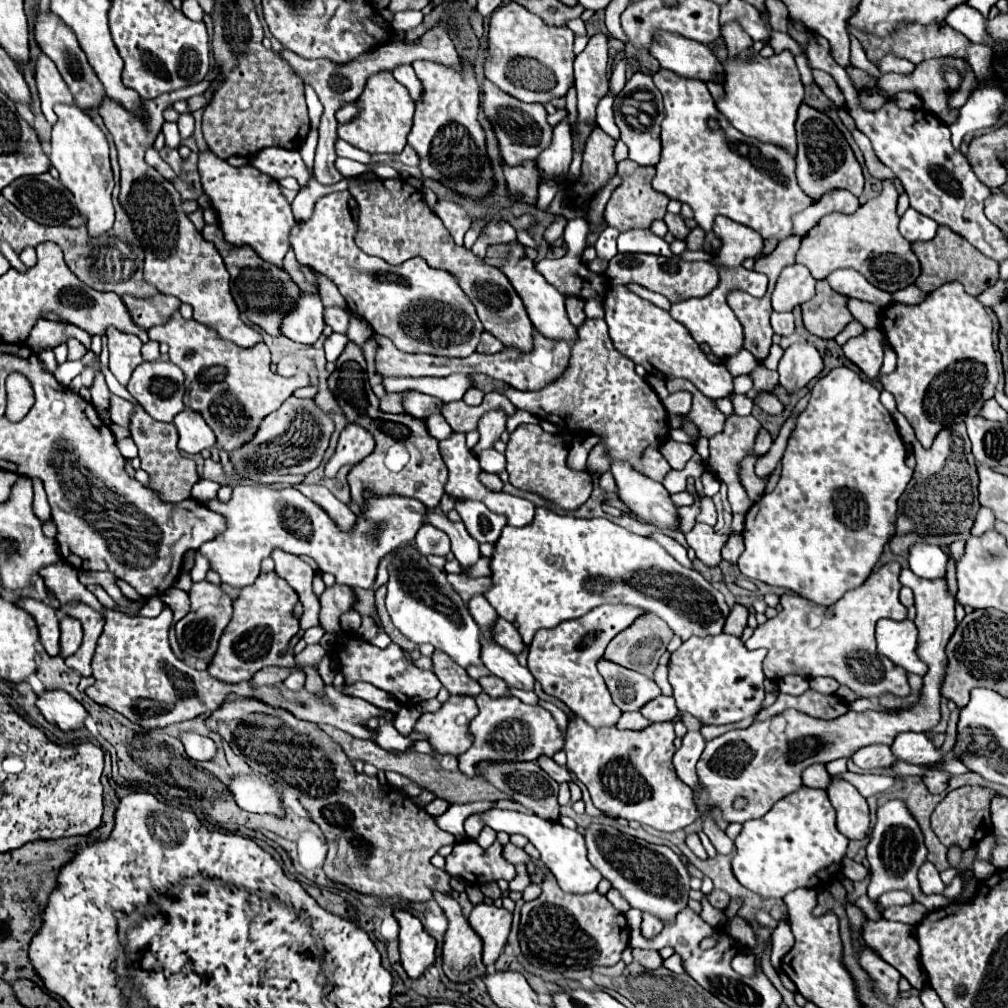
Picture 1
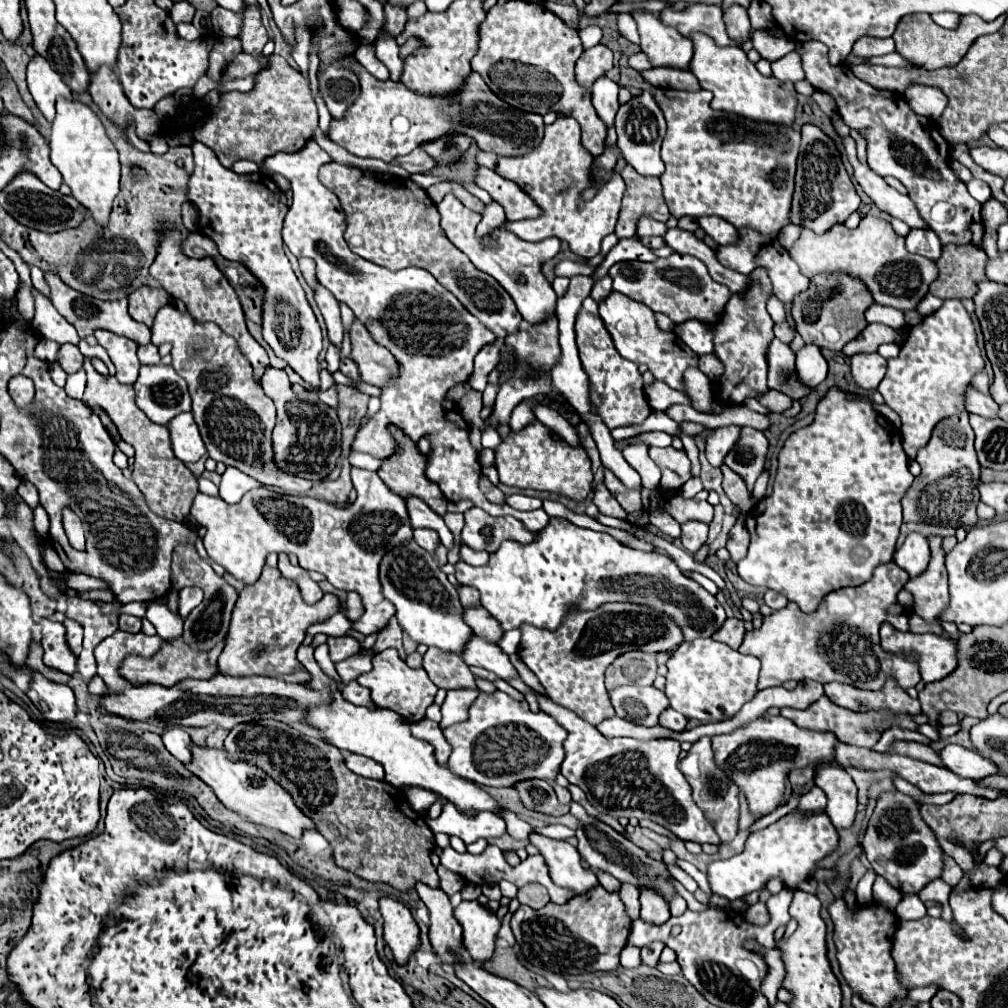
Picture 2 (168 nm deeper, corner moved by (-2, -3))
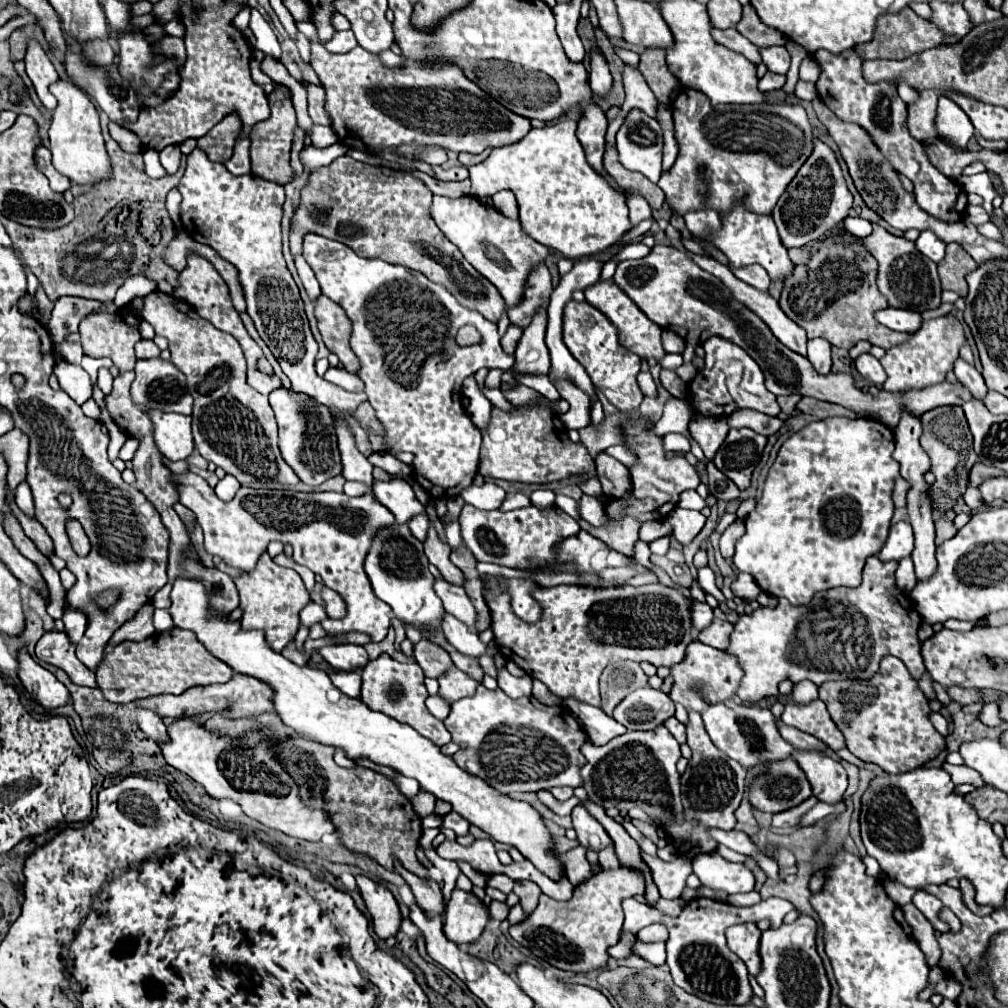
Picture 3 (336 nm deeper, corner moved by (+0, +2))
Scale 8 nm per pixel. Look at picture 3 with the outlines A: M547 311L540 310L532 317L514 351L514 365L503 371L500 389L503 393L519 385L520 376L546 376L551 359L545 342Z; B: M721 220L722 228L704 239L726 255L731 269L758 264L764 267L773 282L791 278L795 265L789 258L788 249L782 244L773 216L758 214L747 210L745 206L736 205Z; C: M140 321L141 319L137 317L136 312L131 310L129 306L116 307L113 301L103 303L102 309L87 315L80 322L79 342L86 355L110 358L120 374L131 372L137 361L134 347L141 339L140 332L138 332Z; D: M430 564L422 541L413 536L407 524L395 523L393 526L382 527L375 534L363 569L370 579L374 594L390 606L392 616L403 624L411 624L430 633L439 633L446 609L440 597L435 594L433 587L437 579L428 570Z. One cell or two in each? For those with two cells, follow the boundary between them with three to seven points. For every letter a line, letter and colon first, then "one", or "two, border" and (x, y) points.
A: one
B: one
C: one
D: one

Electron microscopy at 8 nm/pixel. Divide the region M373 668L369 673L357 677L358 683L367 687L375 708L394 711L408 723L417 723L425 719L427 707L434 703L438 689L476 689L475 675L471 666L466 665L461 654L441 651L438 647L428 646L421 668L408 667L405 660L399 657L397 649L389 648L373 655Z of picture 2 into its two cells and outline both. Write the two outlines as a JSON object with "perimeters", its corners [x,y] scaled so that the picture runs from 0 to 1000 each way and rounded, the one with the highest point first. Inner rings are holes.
{"perimeters":[[[[425,641],[418,663],[422,664],[429,678],[437,684],[472,684],[467,661],[460,658],[455,648],[438,646],[435,642]]],[[[390,643],[371,649],[369,660],[368,666],[356,670],[354,675],[357,680],[365,683],[370,700],[391,705],[408,718],[422,713],[424,701],[431,697],[433,687],[436,684],[429,678],[422,664],[405,662],[402,655],[396,652],[394,644]]]]}

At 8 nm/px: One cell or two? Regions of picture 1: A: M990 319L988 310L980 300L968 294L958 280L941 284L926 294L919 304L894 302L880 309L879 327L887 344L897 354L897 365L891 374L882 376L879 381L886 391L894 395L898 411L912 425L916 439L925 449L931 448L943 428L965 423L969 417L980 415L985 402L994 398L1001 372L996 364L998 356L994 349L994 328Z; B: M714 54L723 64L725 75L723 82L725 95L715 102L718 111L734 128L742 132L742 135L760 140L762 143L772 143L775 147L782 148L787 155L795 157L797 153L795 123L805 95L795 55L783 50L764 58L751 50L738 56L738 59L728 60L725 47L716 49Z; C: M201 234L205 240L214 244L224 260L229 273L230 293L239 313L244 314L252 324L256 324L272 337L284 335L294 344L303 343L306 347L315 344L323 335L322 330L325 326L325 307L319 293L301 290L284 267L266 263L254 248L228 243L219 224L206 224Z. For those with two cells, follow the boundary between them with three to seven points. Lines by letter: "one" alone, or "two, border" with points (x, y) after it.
A: one
B: one
C: two, border (304, 290), (295, 306), (281, 321), (280, 328), (283, 334)

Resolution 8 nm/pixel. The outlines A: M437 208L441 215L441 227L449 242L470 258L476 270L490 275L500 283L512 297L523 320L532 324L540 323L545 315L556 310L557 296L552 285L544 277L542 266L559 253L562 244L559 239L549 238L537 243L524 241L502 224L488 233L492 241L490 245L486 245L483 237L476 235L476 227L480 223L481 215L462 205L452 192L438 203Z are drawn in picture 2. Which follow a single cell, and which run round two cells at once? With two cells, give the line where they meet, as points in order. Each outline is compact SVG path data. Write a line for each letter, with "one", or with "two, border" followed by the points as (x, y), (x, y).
A: one

